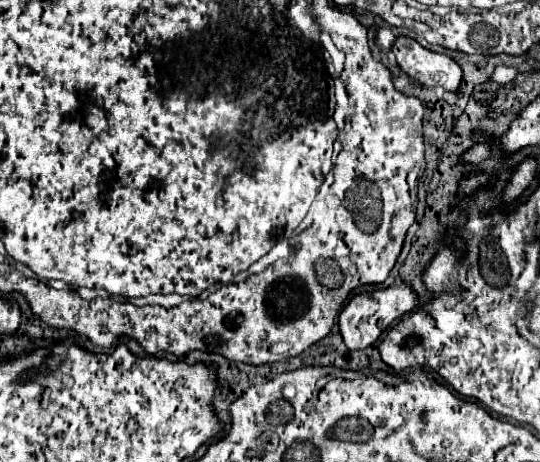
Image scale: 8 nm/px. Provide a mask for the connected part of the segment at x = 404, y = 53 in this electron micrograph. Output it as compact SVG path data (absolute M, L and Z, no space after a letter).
M398 37L392 45L392 53L396 55L398 67L426 87L456 91L462 81L462 69L452 57L428 51L410 37Z

